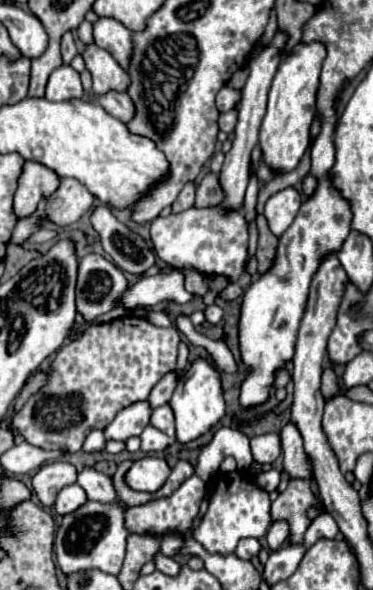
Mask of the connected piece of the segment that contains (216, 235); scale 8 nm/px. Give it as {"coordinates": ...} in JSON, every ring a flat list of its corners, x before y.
{"coordinates":[[192,206,166,218,158,216,150,224,150,238,156,256,170,268,186,268,204,276,226,276,228,282,236,282,246,270,248,222,238,210,224,210,222,206]]}

